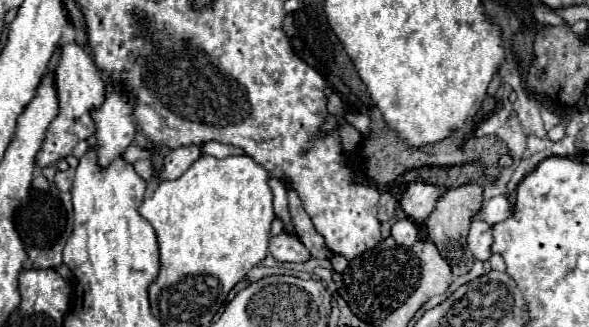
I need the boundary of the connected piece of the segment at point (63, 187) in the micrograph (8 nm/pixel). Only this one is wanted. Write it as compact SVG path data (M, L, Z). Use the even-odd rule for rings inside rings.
M65 169L65 171L57 171L55 175L55 187L59 191L69 191L73 185L73 177L75 177L75 169Z

